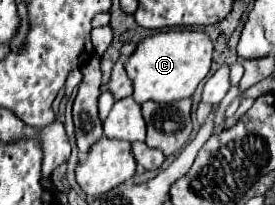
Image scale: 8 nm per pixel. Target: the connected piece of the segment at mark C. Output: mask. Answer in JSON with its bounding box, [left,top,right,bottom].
[125,31,213,103]

